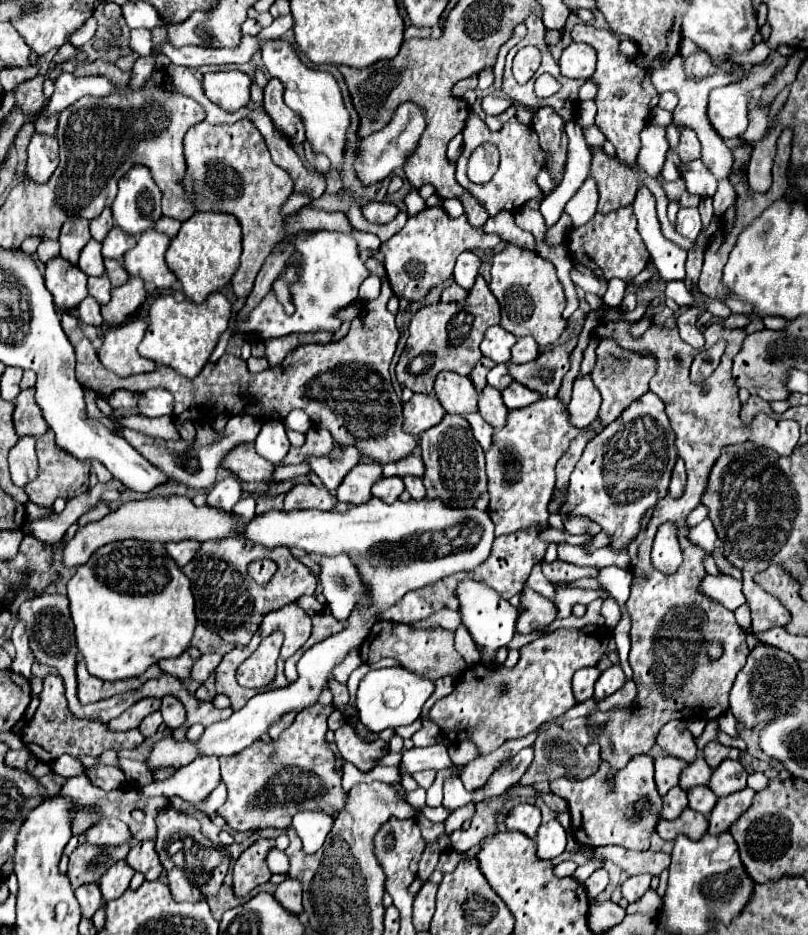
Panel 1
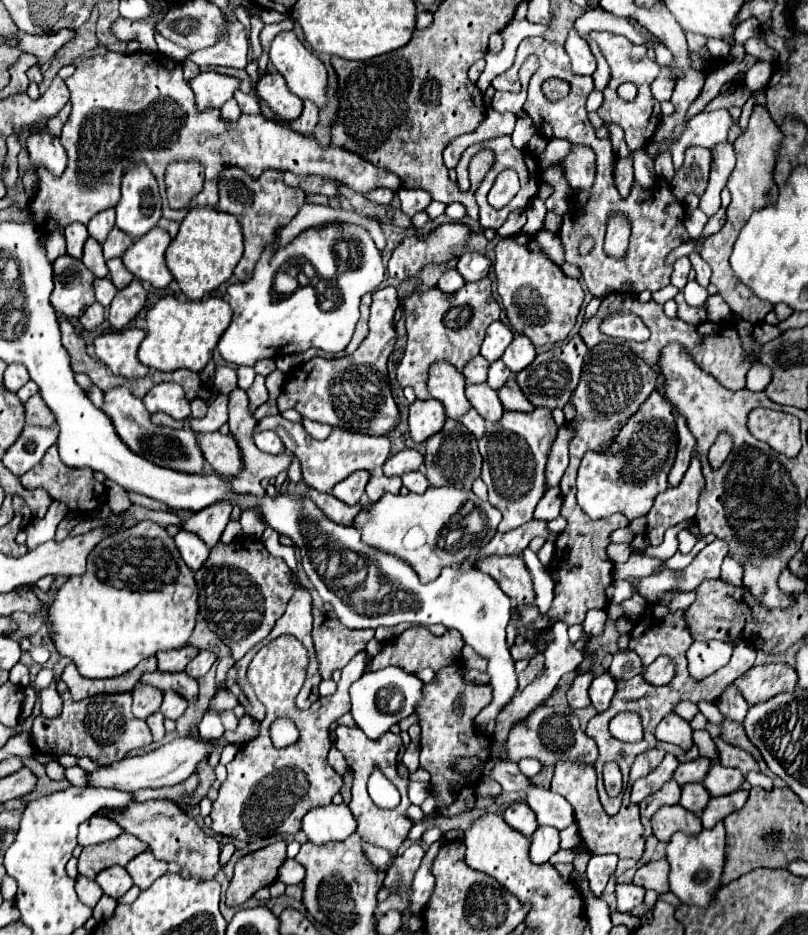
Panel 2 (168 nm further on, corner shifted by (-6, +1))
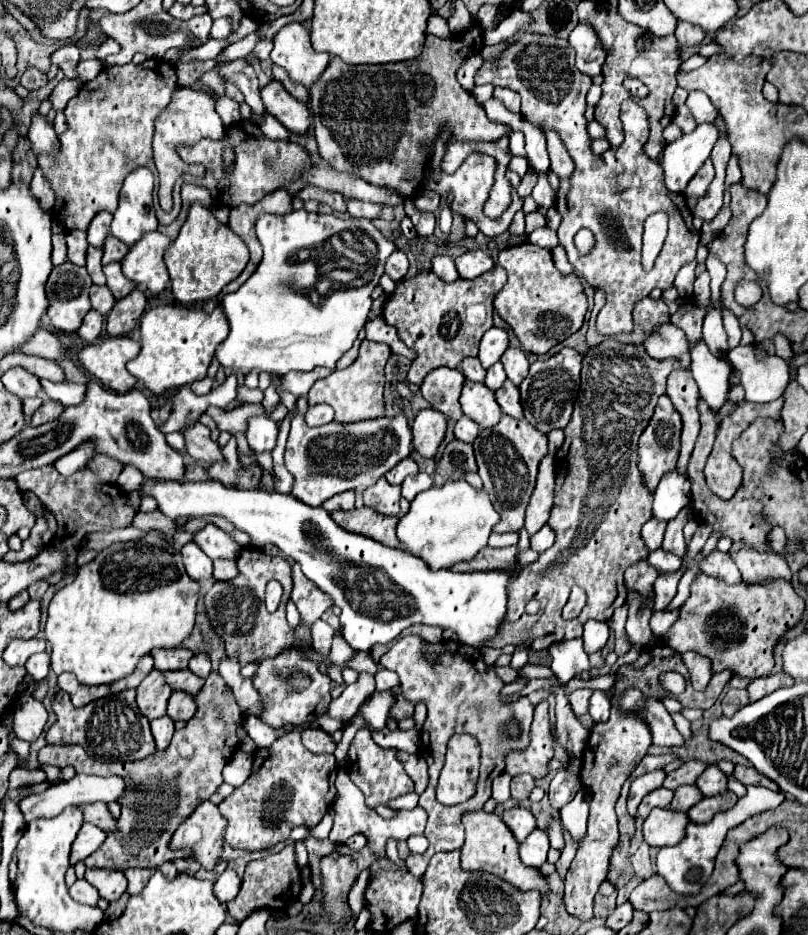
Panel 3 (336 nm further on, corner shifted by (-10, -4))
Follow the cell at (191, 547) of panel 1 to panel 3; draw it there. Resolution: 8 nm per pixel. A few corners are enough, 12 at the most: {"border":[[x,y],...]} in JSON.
{"border":[[195,542],[181,548],[193,580],[211,578],[213,562]]}

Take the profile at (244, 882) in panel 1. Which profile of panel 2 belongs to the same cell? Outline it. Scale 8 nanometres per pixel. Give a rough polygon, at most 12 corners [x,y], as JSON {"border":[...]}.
{"border":[[287,843],[241,857],[227,889],[239,907],[277,879]]}

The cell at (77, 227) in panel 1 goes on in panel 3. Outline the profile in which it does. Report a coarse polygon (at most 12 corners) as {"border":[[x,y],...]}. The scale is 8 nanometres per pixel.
{"border":[[83,230],[65,234],[67,260],[85,266],[87,236]]}

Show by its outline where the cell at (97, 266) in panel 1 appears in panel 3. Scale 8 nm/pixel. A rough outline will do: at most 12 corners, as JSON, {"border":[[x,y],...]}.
{"border":[[87,248],[87,272],[93,284],[105,284],[101,248]]}

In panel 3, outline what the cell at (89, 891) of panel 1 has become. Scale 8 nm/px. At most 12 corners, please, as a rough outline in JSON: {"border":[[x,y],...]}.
{"border":[[83,878],[69,894],[75,902],[97,906],[99,892]]}

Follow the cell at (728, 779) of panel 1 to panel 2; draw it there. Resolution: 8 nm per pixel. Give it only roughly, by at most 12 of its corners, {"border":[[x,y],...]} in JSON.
{"border":[[713,763],[703,781],[711,797],[735,793],[745,783],[737,767]]}

